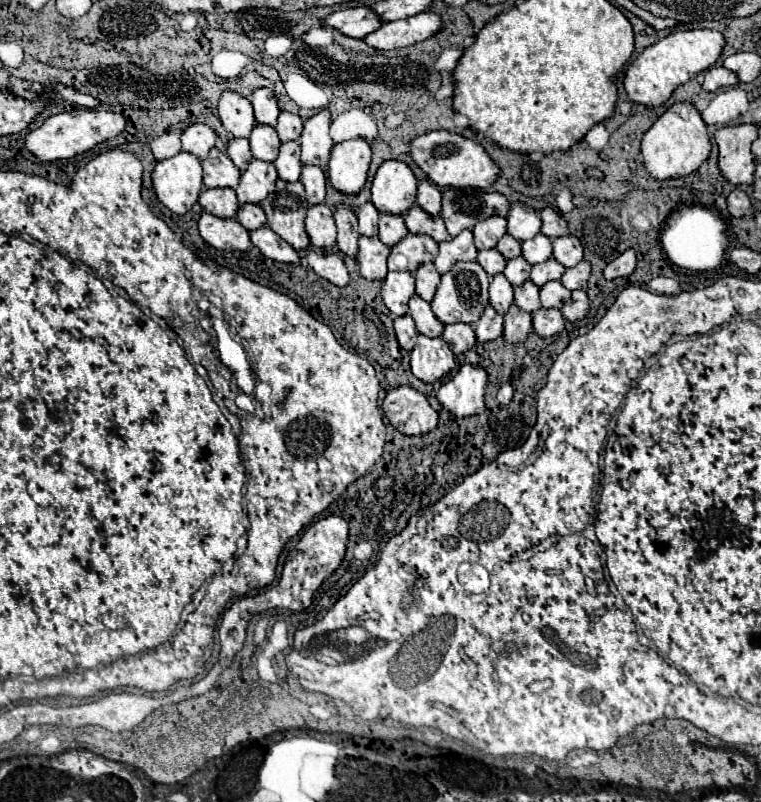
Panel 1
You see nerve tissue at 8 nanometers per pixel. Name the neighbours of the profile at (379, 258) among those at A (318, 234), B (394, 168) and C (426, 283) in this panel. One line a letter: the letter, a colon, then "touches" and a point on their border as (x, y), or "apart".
A: apart
B: apart
C: apart

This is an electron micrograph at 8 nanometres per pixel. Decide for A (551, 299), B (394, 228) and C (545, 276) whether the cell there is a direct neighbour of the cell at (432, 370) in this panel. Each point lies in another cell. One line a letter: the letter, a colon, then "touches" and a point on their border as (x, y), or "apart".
A: apart
B: apart
C: apart

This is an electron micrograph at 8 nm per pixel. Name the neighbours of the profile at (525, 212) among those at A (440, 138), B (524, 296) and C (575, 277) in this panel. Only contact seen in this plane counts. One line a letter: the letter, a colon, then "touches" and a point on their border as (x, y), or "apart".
A: apart
B: apart
C: apart

